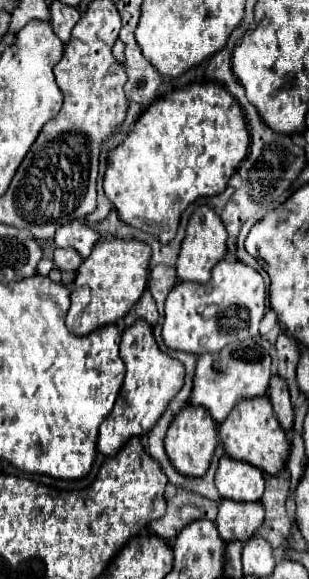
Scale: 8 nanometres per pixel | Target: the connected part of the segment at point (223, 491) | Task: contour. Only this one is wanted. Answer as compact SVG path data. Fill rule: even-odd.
M222 456L216 470L216 488L222 498L258 502L264 492L264 478L256 466Z

